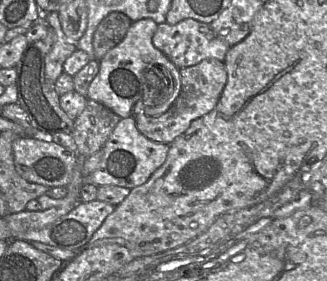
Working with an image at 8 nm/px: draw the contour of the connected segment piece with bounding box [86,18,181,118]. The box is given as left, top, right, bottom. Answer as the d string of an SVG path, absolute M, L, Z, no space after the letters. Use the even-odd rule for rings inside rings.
M149 18L140 19L138 21L132 22L125 37L123 40L117 44L115 47L113 47L100 61L99 61L99 72L95 76L95 78L92 80L92 82L89 85L88 92L87 92L87 99L96 101L98 103L101 103L111 111L113 111L115 114L117 114L121 118L127 118L131 116L132 107L135 105L135 103L142 98L143 95L143 88L145 83L145 69L150 68L149 66L152 66L151 68L155 68L152 70L152 72L157 71L156 67L154 65L161 65L165 67L170 74L172 75L174 79L174 88L171 93L171 95L168 97L168 99L162 103L161 105L156 106L145 106L144 110L146 111L146 114L151 115L150 117L157 117L165 113L170 106L174 103L174 101L177 99L180 90L181 90L181 79L180 79L180 69L176 67L161 51L159 51L152 43L152 37L154 33L156 32L157 25L155 21Z

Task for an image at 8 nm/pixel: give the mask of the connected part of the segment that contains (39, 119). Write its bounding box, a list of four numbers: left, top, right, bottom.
[16,26,74,134]

